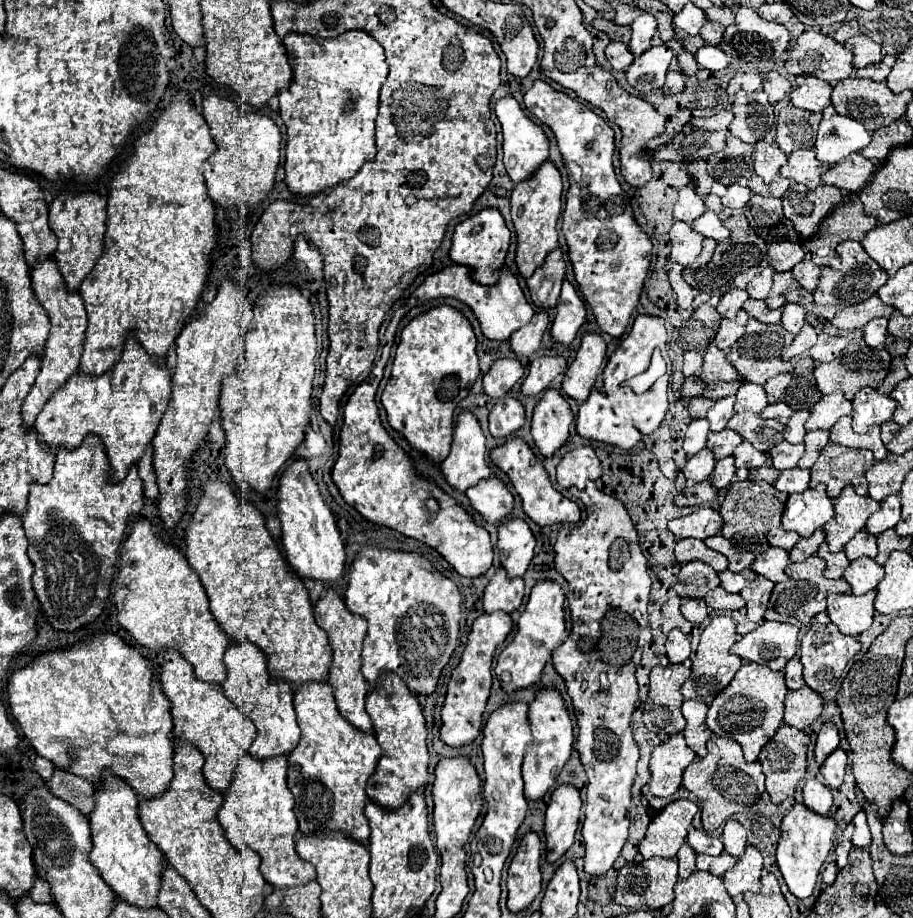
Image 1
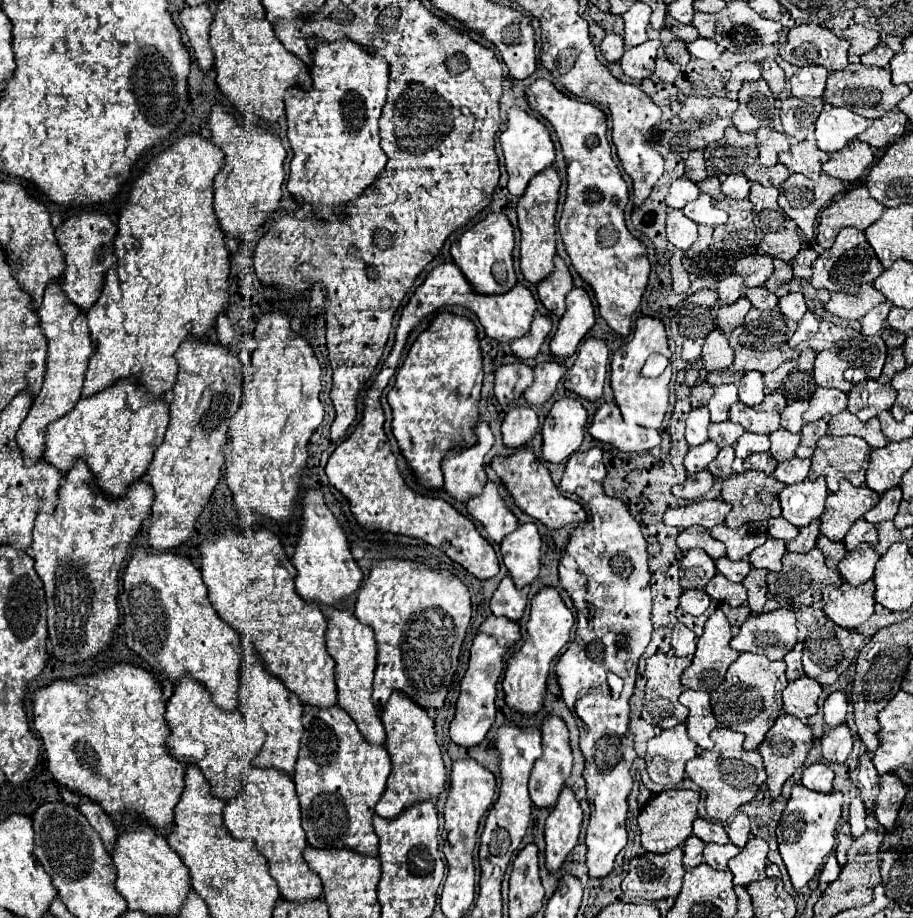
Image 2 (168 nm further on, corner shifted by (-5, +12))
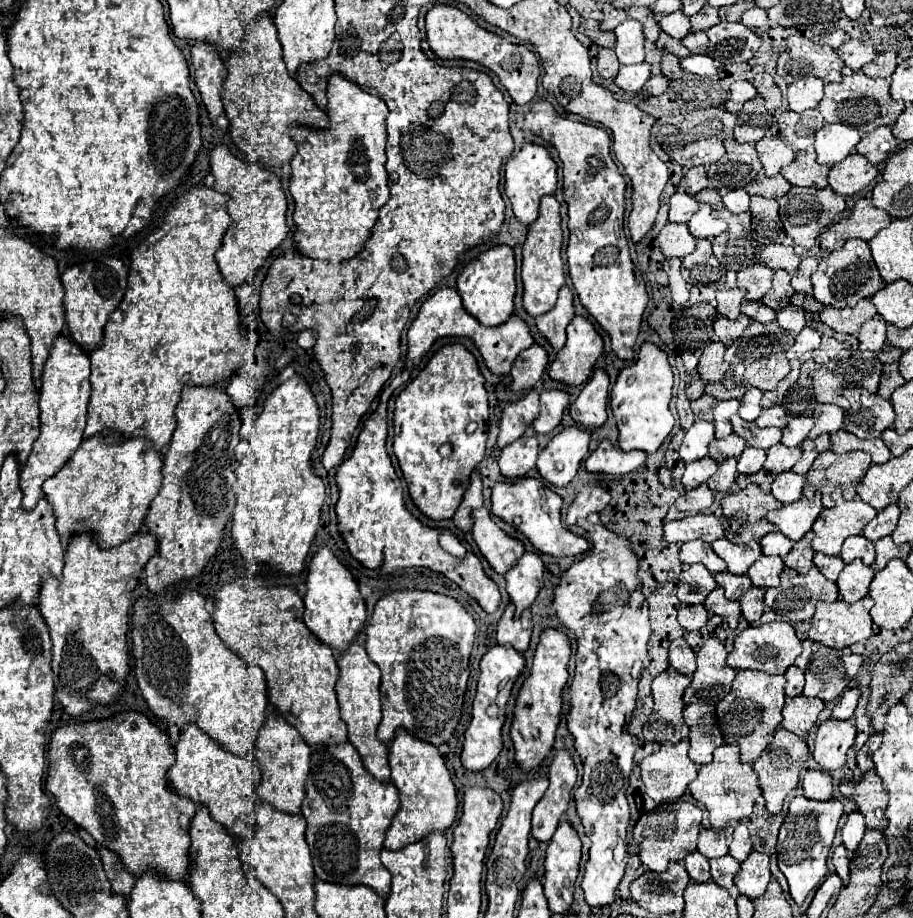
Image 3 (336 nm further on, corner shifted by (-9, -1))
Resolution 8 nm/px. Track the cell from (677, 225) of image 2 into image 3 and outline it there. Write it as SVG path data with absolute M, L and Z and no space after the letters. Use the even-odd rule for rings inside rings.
M668 223L660 231L658 241L666 257L686 257L696 249L696 239L684 223Z

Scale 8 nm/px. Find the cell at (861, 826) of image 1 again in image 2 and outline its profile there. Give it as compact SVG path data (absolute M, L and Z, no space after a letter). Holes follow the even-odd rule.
M854 798L852 802L850 802L850 814L848 814L848 824L850 824L850 834L854 836L854 838L858 838L864 830L866 830L866 806L864 806L864 802L860 800L860 798Z

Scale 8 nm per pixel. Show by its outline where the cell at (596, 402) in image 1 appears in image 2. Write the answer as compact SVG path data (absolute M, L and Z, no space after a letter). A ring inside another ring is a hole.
M608 402L596 410L588 432L596 442L610 444L620 452L648 452L660 444L660 432L626 426L620 410Z

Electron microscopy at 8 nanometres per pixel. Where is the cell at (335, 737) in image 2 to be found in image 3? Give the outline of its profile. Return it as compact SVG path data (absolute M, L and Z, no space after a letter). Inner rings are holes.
M350 741L338 747L312 747L302 815L308 823L306 841L312 851L316 877L340 885L362 883L386 897L390 891L390 873L380 861L380 849L398 807L400 801L394 783L378 781L368 773Z

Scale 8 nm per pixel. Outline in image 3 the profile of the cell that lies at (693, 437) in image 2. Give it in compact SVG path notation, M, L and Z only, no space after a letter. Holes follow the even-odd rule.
M696 419L694 425L688 429L688 433L684 435L682 447L680 447L680 457L686 463L698 461L702 457L708 455L708 445L714 439L714 425L702 419Z

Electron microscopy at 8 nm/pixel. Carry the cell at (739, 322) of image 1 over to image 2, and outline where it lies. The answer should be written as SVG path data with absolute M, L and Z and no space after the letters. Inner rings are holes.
M740 296L734 304L730 306L722 306L718 310L718 316L716 316L716 326L728 334L732 332L732 328L736 328L736 324L740 324L740 320L744 320L744 316L748 314L748 310L752 308L750 300L746 296Z

